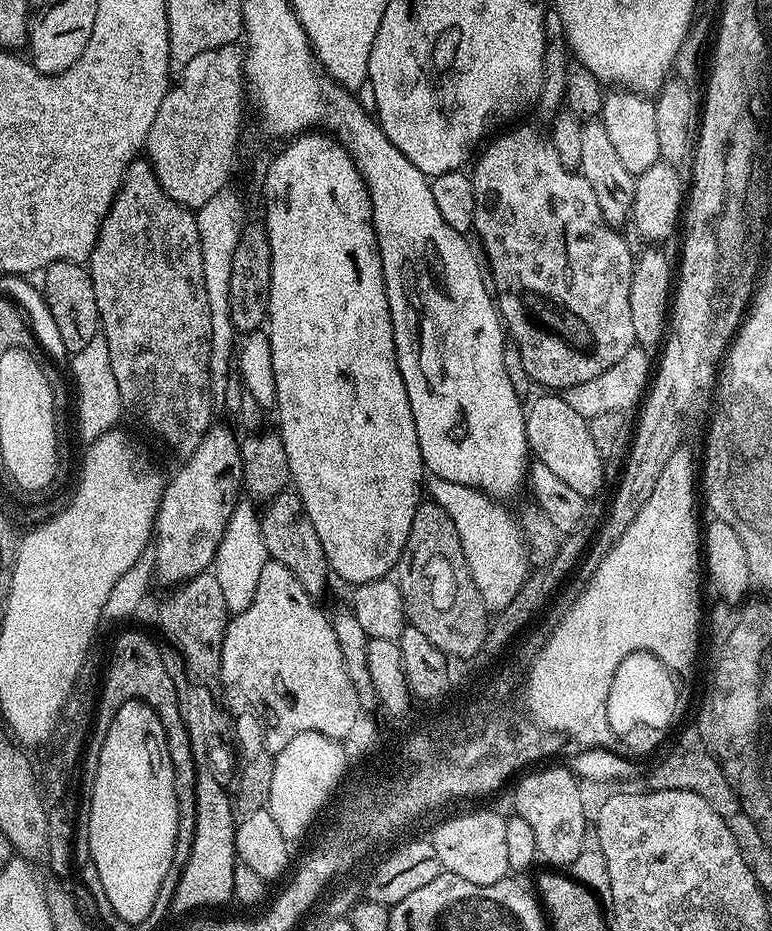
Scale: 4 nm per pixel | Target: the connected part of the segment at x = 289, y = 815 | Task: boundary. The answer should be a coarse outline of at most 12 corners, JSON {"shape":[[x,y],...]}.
{"shape":[[298,734],[275,753],[266,811],[296,842],[350,763],[343,743]]}

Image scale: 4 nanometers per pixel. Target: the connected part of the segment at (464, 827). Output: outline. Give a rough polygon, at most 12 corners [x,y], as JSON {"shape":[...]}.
{"shape":[[464,812],[430,836],[443,871],[475,884],[509,875],[506,819]]}

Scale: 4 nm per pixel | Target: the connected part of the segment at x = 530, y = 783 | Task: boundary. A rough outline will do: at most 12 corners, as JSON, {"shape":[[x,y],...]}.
{"shape":[[568,766],[516,784],[515,815],[539,859],[570,866],[582,850],[581,781]]}

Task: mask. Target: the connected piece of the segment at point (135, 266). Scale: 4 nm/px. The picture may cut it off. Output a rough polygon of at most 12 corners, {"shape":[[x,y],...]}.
{"shape":[[133,160],[90,257],[120,406],[213,427],[196,212]]}

